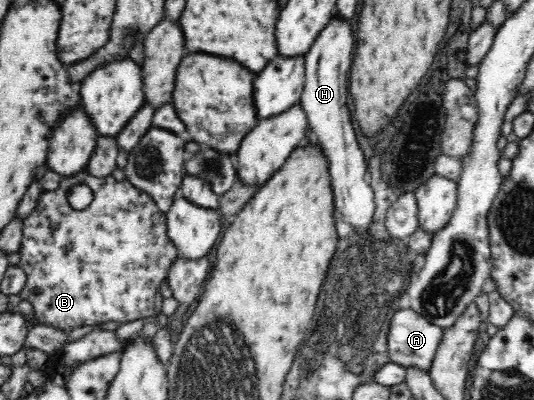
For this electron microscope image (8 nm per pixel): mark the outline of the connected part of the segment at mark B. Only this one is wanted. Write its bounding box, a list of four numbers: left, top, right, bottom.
[16,169,178,334]

